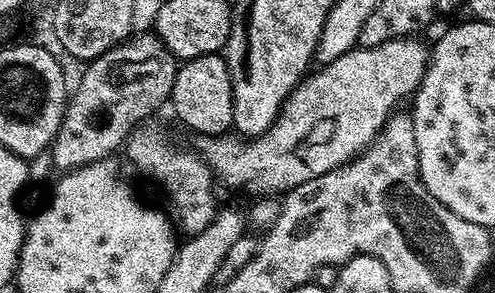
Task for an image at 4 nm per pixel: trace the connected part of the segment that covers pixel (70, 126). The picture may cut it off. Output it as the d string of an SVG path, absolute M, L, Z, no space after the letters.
M148 33L149 35L134 34L132 37L125 40L118 47L112 47L107 53L103 53L98 59L88 60L85 72L81 75L81 80L78 81L77 87L75 83L75 90L69 96L69 104L65 107L65 116L59 125L59 133L53 138L53 145L51 148L51 156L53 155L53 163L58 167L58 172L64 173L66 171L73 171L77 167L87 167L90 163L94 163L99 159L108 159L114 154L113 150L120 148L125 140L129 138L130 131L134 130L142 121L148 117L152 111L157 111L161 106L170 102L173 86L175 85L175 77L177 76L177 69L179 60L175 58L168 49L163 45L163 41L157 38L156 34Z

